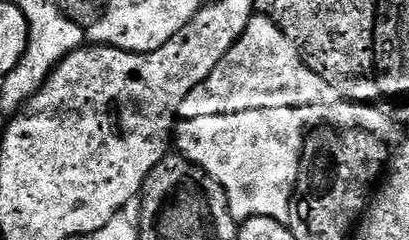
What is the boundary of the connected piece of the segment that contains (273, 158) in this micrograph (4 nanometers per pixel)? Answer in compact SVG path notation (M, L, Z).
M255 16L250 19L246 31L238 37L238 43L222 57L220 64L216 64L216 68L212 68L212 72L202 83L196 88L192 88L192 92L188 92L184 104L180 104L176 115L176 150L183 158L196 163L202 171L208 176L212 176L222 185L224 192L228 196L230 215L234 217L235 222L241 224L247 222L249 218L268 216L277 222L289 223L290 208L294 201L294 189L296 188L296 180L300 172L300 164L302 163L302 147L308 141L306 129L309 126L318 128L323 124L334 124L330 122L339 122L339 127L342 128L361 128L379 136L385 135L385 130L391 129L392 126L390 117L384 111L379 110L377 106L368 106L364 102L350 102L348 99L342 98L340 92L336 92L336 88L332 88L323 78L316 76L316 72L312 72L312 68L308 68L306 61L298 55L298 49L294 47L292 42L286 39L284 32L272 19Z

